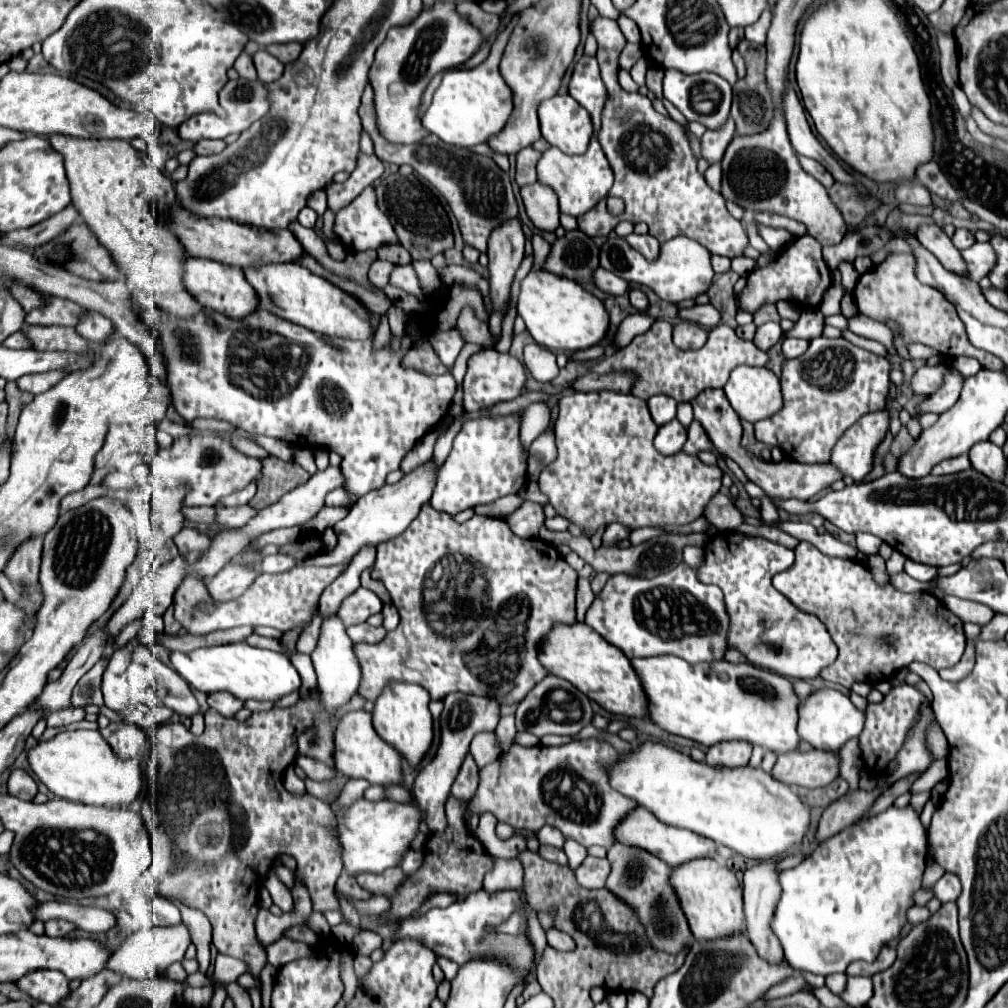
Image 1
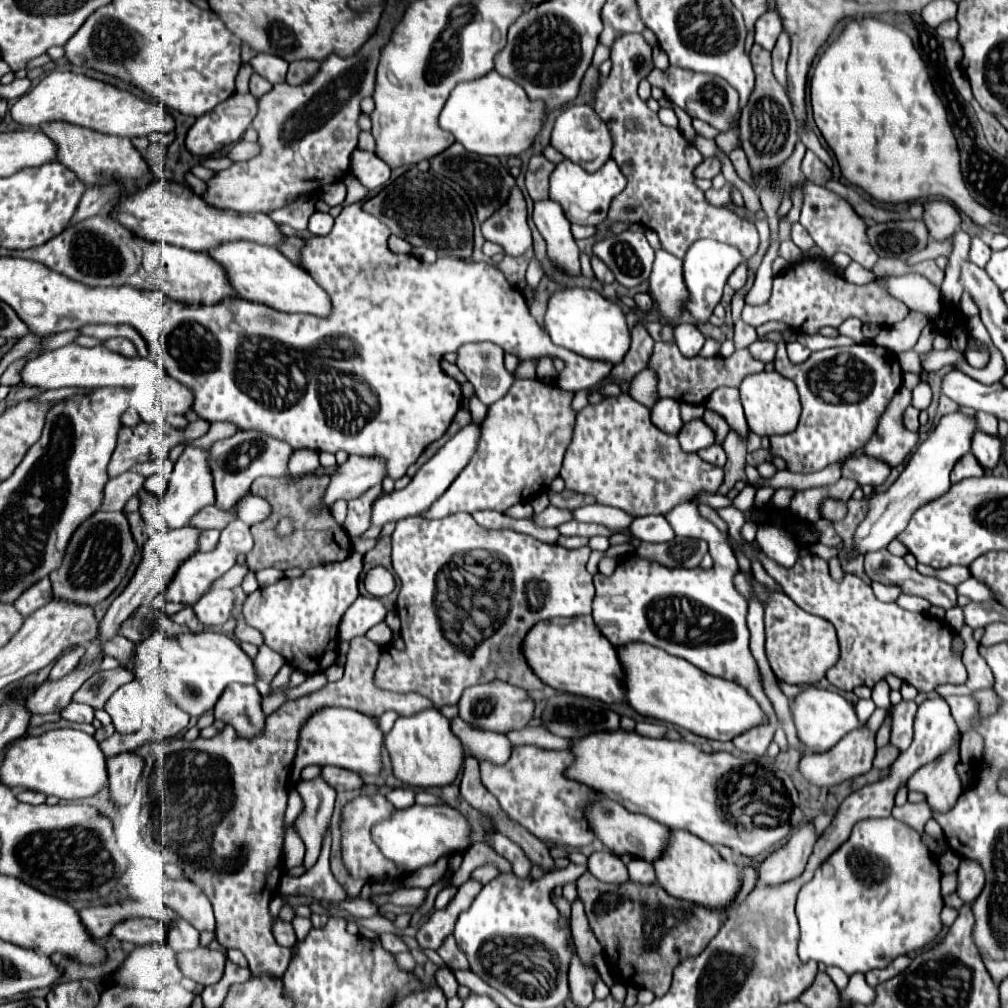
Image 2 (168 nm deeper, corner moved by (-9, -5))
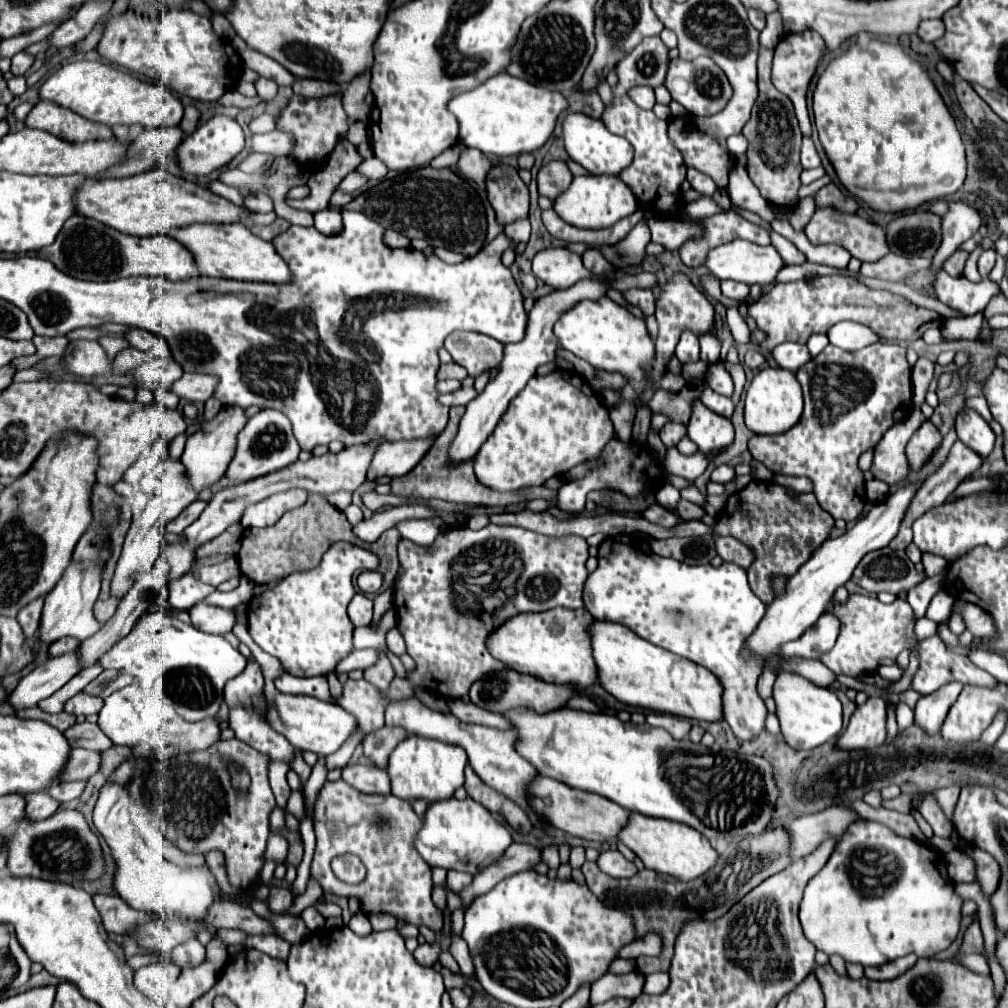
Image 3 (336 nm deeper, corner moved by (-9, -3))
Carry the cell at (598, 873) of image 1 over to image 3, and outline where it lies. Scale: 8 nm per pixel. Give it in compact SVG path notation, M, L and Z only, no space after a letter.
M603 851L597 865L611 877L633 877L637 873L635 863L627 861L619 851Z

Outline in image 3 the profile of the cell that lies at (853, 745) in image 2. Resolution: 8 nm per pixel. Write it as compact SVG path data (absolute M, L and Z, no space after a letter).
M869 697L863 705L859 705L847 725L847 731L837 741L843 749L867 749L879 747L885 743L885 707L887 701L883 697Z

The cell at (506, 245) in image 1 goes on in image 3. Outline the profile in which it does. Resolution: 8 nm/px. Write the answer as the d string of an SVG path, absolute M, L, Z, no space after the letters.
M493 165L487 173L487 195L501 225L513 223L529 213L529 191L511 165Z

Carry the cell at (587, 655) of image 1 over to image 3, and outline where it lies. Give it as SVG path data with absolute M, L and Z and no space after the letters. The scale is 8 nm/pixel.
M557 607L543 613L517 613L511 621L499 625L499 629L487 641L487 649L509 669L541 677L547 683L577 683L589 687L597 679L597 667L591 655L589 623L593 617L587 609Z

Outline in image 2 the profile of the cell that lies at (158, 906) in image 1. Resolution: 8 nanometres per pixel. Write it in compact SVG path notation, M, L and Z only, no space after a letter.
M177 917L173 919L169 925L169 933L167 933L167 943L175 949L175 951L187 951L187 949L195 949L199 945L199 931L189 925L185 919Z

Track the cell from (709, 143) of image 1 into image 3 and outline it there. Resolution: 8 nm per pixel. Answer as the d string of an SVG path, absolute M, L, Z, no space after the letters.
M689 169L689 171L687 171L687 181L689 181L691 187L693 187L697 193L701 193L701 195L711 197L711 195L717 191L717 185L713 183L713 179L711 179L709 175L697 171L697 169Z

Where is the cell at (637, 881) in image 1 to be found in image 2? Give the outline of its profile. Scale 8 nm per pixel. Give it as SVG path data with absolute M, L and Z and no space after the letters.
M631 859L627 863L627 871L629 871L629 881L633 881L633 883L641 883L641 885L653 885L653 883L657 883L657 879L655 879L655 867L649 861Z

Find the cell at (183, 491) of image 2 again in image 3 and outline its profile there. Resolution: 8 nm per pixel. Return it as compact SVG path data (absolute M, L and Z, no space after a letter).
M231 405L221 407L221 411L213 419L201 421L199 429L187 439L181 461L187 467L189 481L195 487L195 491L201 493L203 489L211 487L215 481L219 481L225 475L231 455L235 455L235 437L239 435L239 429L243 429L243 425L247 425L247 421L249 421L249 417L247 417L245 409L235 409Z

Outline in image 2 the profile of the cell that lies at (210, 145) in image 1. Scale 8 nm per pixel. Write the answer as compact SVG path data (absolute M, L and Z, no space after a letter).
M239 141L239 143L235 143L235 145L227 151L227 157L229 157L231 161L247 161L247 159L251 159L257 151L259 151L259 145L257 145L257 143Z

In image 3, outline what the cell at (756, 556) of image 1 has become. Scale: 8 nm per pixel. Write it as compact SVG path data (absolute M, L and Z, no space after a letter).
M823 613L819 621L807 629L797 641L791 641L783 645L781 655L783 657L805 657L805 659L819 659L823 653L827 653L839 635L839 619L831 613Z

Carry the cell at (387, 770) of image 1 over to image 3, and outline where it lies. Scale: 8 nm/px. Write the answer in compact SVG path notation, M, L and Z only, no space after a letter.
M267 685L263 689L263 695L265 695L265 701L267 701L267 697L271 697L271 703L265 709L267 723L277 733L283 733L283 737L295 749L313 751L317 755L331 755L345 743L345 739L357 727L357 719L335 703L327 703L327 701L321 701L321 699L315 699L309 695L285 695L285 693L277 691L275 685L271 685L271 687Z

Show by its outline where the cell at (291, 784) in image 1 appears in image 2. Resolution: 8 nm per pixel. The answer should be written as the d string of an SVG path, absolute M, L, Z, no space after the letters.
M289 825L287 835L285 835L285 849L283 849L283 863L285 863L285 867L287 869L299 867L303 863L303 855L305 855L303 839L295 831L295 827Z

